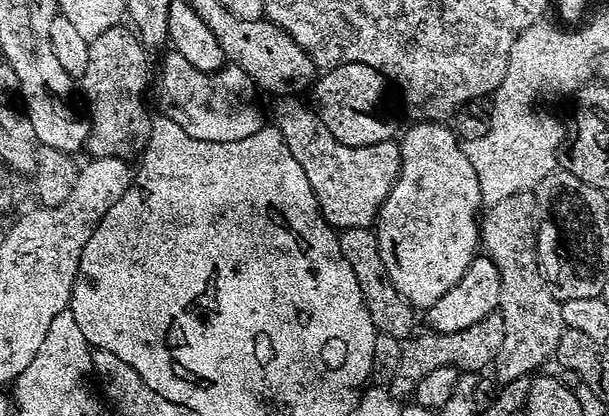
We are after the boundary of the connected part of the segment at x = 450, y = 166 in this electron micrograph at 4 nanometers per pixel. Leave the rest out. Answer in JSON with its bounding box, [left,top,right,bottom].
[374,121,482,308]

